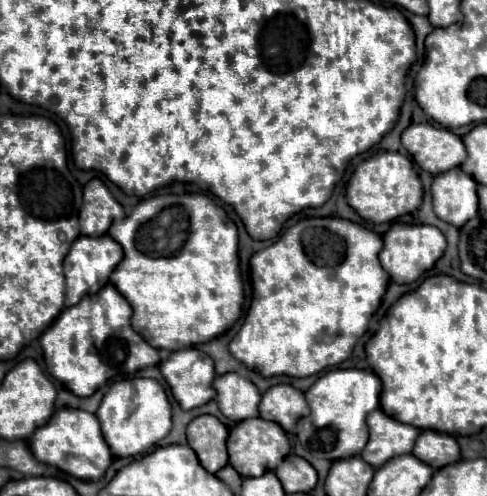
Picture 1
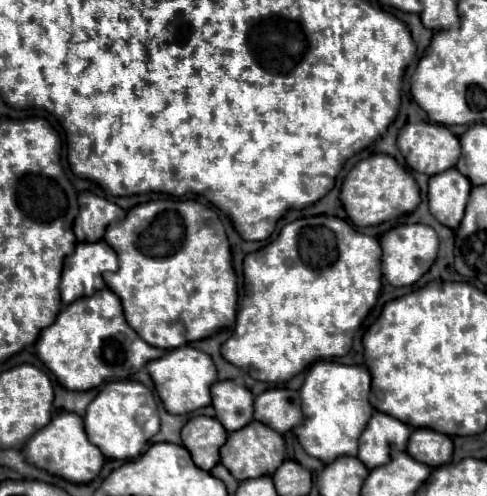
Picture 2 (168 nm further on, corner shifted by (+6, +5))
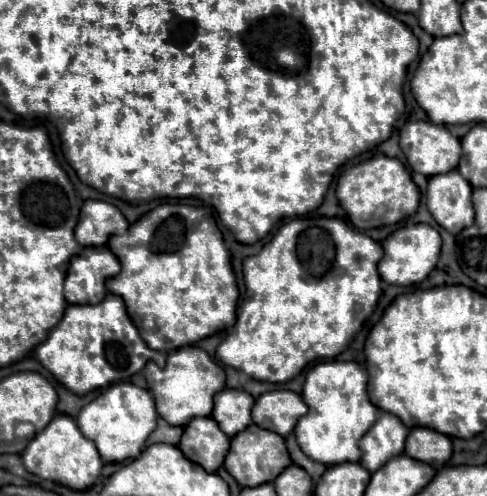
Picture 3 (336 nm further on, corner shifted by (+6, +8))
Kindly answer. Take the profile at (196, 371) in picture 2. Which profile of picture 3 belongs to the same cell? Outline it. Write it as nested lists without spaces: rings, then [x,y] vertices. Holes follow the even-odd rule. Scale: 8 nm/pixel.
[[[184,346],[172,352],[166,360],[166,366],[160,368],[154,362],[148,362],[144,368],[148,388],[156,400],[158,414],[172,426],[184,426],[194,416],[210,416],[212,396],[224,388],[224,370],[212,362],[212,358],[198,346]]]

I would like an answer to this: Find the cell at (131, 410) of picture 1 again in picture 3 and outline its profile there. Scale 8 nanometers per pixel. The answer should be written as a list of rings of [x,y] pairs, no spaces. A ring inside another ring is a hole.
[[[118,382],[108,386],[96,400],[86,404],[76,422],[80,432],[92,440],[104,462],[124,462],[128,458],[140,456],[144,450],[146,438],[156,428],[156,408],[150,394],[130,382]]]

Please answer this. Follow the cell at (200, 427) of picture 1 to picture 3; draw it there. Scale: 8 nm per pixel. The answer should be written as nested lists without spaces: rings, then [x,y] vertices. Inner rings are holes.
[[[210,416],[192,418],[186,424],[180,440],[180,450],[184,452],[184,456],[200,464],[206,472],[216,472],[222,466],[228,448],[230,438],[224,436],[216,420],[212,420]]]

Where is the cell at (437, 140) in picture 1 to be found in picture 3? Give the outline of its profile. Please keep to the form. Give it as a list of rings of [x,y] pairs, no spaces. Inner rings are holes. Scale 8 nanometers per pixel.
[[[416,120],[400,130],[400,148],[414,172],[436,176],[450,172],[460,160],[460,140],[454,138],[446,126]]]

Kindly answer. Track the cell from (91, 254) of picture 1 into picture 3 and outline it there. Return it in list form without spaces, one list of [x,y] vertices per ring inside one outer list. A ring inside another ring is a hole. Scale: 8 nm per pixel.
[[[108,246],[100,248],[84,248],[78,256],[72,258],[68,276],[64,282],[64,296],[70,304],[98,304],[106,296],[106,278],[120,272],[120,262],[112,252],[108,252]]]

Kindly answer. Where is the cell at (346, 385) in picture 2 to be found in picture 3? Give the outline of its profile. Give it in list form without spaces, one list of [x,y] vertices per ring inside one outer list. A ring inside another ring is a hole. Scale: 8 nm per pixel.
[[[326,360],[308,370],[302,390],[308,414],[300,418],[294,428],[296,440],[308,458],[326,466],[360,460],[362,452],[358,448],[358,440],[378,418],[378,408],[368,400],[366,382],[368,374],[356,362]]]

